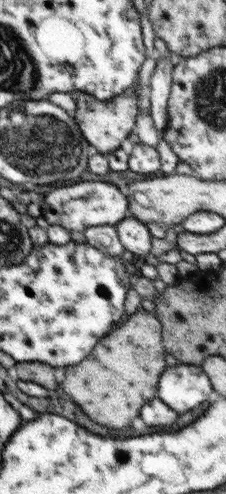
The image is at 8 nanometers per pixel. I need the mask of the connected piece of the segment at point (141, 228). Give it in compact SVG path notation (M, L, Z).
M127 216L116 226L118 238L125 250L135 255L146 255L155 252L156 240L149 233L144 222Z

